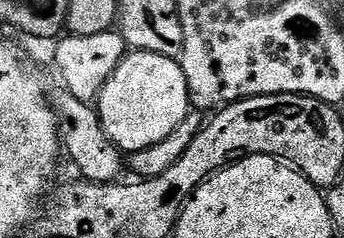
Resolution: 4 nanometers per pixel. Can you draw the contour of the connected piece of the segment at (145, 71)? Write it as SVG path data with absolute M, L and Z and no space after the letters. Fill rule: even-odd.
M131 51L99 92L97 108L111 142L130 155L161 143L192 112L193 106L176 58Z

